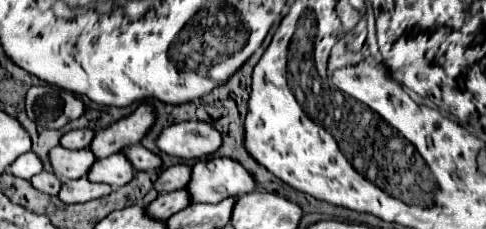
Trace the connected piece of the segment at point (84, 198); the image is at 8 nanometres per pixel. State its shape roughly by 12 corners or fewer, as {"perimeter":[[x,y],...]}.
{"perimeter":[[87,178],[63,180],[57,196],[65,204],[111,194],[107,184]]}

